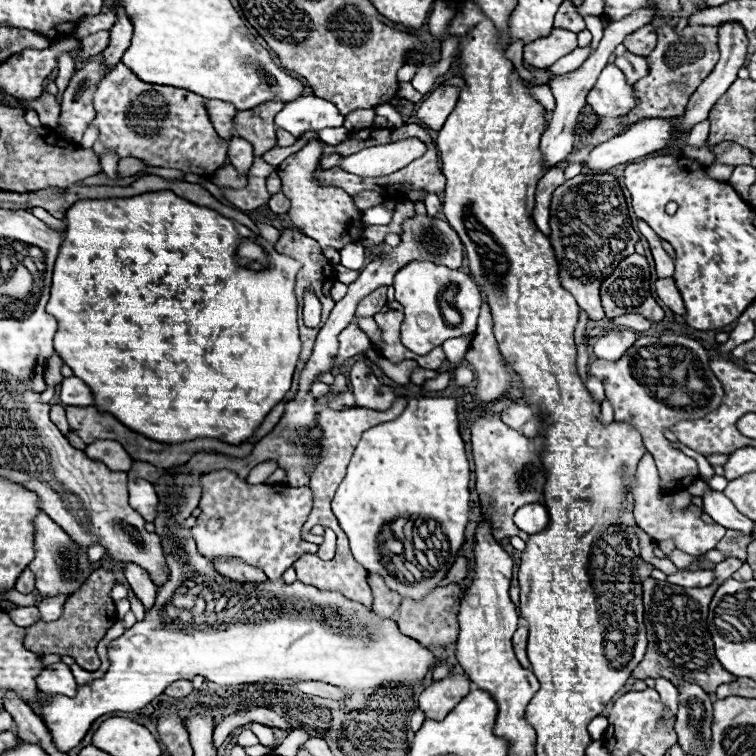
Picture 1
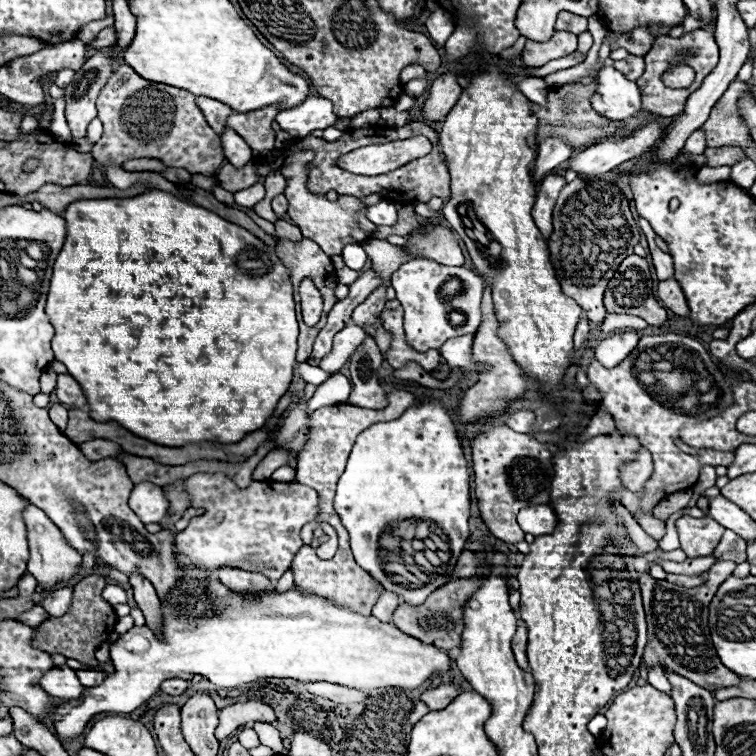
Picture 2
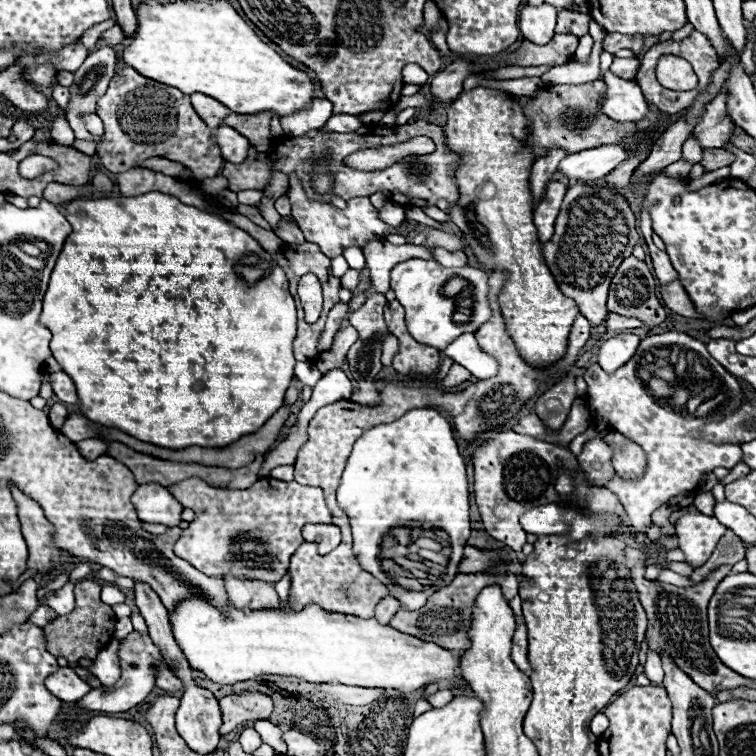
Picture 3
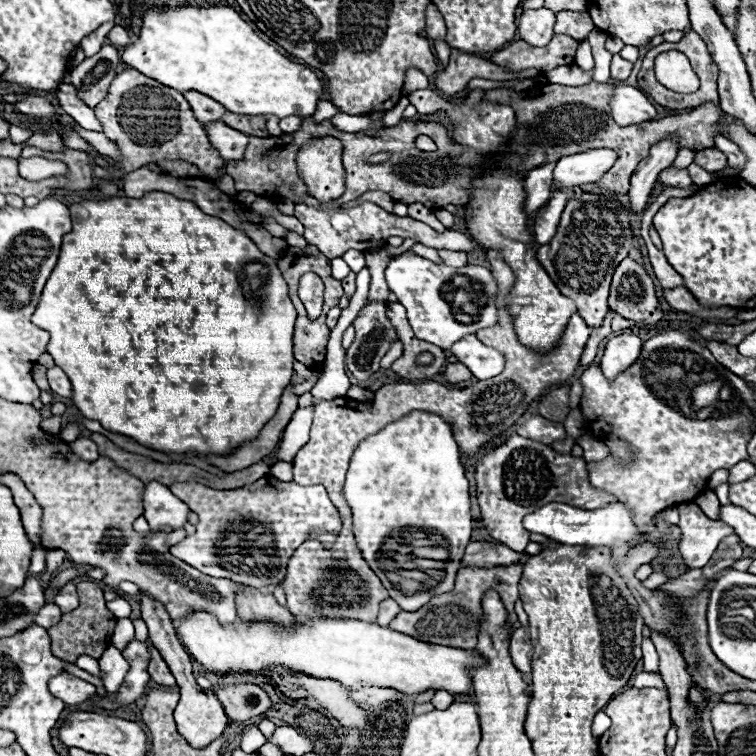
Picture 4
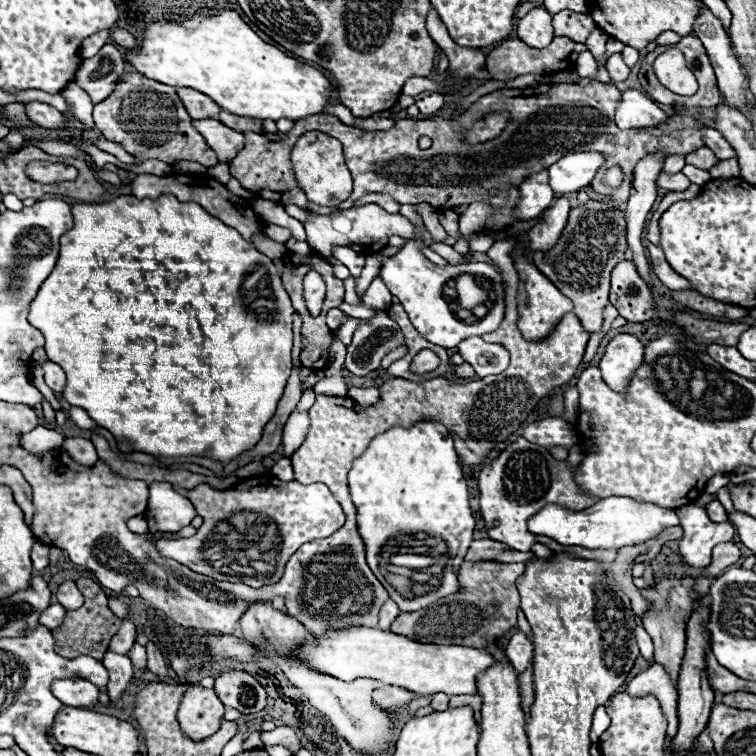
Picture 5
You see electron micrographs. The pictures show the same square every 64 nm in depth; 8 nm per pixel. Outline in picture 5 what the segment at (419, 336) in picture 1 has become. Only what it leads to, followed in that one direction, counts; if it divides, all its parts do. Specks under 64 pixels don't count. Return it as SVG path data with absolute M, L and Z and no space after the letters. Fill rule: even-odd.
M410 204L410 206L402 206L400 208L400 214L406 216L412 224L414 224L414 238L410 238L406 242L406 246L386 258L386 262L382 264L382 270L380 270L380 278L384 280L384 284L388 286L388 290L400 298L400 304L406 308L412 324L418 328L418 332L432 344L438 344L442 348L456 348L466 336L482 336L482 334L488 334L488 332L494 332L502 320L504 320L504 310L506 310L506 304L504 304L504 282L502 282L502 276L498 272L496 266L488 264L488 262L470 262L470 264L458 264L458 266L436 266L432 264L424 254L422 254L422 248L426 246L424 240L422 240L422 232L424 232L424 220L422 216L416 212L416 206ZM460 274L472 274L472 276L484 276L484 282L492 282L492 288L494 292L498 294L498 300L494 302L494 306L490 308L490 312L484 316L484 320L480 322L474 322L474 324L466 324L464 320L460 320L450 304L444 300L444 286L446 282L454 280L456 276Z

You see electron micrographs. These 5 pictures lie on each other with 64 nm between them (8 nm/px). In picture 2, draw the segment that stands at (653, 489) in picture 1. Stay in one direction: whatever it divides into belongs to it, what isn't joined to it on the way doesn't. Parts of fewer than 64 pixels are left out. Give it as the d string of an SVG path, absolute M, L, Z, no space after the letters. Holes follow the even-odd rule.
M640 448L636 452L634 460L620 466L622 484L636 492L642 490L642 486L646 484L650 474L652 474L652 458L650 458L650 452L646 452L646 448ZM652 512L646 514L646 516L640 516L640 518L638 518L638 524L640 524L654 540L660 540L660 538L664 536L664 532L666 532L666 526L664 526L662 522L658 522L658 520L652 516ZM682 516L676 520L676 530L680 536L682 550L688 554L688 558L698 558L714 552L726 528L722 528L710 516L706 518Z

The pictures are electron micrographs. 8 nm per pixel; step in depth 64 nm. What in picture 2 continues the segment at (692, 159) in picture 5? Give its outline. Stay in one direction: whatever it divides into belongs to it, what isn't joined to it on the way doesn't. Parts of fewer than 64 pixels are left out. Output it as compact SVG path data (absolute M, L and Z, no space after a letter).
M724 146L724 148L706 148L706 166L716 168L716 166L732 166L738 160L744 158L742 148L738 146Z

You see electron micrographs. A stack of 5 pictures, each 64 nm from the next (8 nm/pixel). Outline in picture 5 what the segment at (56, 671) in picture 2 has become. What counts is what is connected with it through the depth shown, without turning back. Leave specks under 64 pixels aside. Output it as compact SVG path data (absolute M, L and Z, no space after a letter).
M82 678L56 680L52 684L52 694L64 704L74 708L92 708L98 702L98 688Z

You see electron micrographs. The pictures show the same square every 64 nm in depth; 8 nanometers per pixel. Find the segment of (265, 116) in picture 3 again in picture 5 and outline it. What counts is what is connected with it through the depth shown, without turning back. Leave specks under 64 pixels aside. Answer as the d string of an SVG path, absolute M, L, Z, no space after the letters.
M222 110L218 114L218 120L222 124L226 124L228 128L232 130L238 130L238 132L262 132L262 120L250 120L250 118L242 118L242 116L234 116L226 110Z

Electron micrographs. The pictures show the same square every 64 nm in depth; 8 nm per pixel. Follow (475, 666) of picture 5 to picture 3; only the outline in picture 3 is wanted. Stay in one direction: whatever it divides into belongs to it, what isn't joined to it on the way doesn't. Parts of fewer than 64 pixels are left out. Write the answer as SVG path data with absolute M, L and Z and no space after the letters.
M190 600L170 614L174 638L190 666L202 670L218 684L244 682L260 674L278 674L306 682L394 688L404 694L432 682L448 682L452 688L462 688L462 676L458 674L460 656L434 642L422 642L392 626L382 626L376 618L364 620L326 612L316 604L294 612L288 602L282 604L282 610L240 612L230 606L228 612L230 618L224 618L218 608L212 608L204 600Z

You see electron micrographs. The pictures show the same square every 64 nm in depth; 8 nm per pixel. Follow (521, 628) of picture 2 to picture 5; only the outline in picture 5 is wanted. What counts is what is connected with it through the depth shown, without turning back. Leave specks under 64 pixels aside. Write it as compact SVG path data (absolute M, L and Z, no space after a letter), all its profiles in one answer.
M522 632L514 634L508 640L508 644L506 644L506 656L508 656L508 660L510 660L510 664L514 666L516 672L524 672L526 670L530 658L532 658L532 648L534 648L532 642Z

